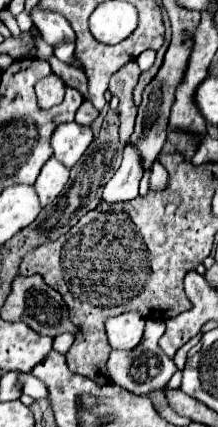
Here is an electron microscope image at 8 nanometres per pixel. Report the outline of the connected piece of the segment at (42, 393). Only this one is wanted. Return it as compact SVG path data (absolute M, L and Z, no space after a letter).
M18 373L18 377L22 377L22 391L26 395L30 395L32 399L40 399L40 397L48 397L48 389L42 381L38 381L36 377L32 377L30 373Z

